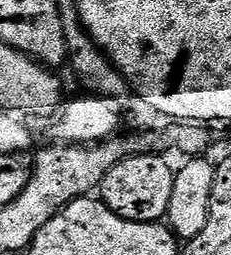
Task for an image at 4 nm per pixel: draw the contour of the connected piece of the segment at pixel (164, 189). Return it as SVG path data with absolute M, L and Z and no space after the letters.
M133 155L124 161L120 161L120 165L108 169L100 188L100 198L103 205L112 213L116 213L128 221L157 223L165 220L168 213L168 201L172 201L172 185L174 184L175 173L175 168L173 166L169 167L165 163L166 161L160 155Z

